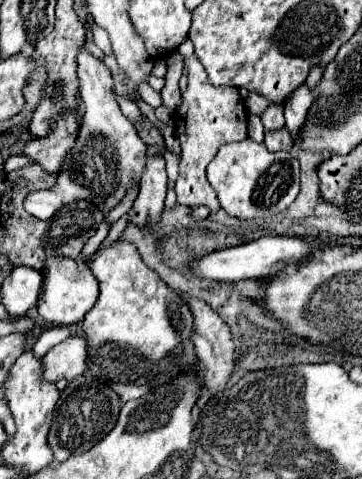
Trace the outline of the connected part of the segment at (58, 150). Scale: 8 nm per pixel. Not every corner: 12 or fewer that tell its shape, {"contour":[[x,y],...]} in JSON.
{"contour":[[79,113],[53,121],[45,139],[33,139],[23,155],[47,173],[57,173],[75,143]]}

